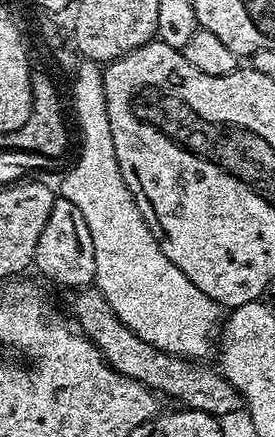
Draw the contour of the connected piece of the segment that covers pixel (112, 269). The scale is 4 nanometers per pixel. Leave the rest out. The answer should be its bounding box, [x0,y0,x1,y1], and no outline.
[60,59,222,358]

